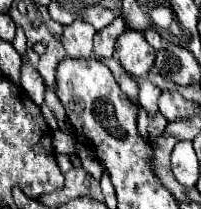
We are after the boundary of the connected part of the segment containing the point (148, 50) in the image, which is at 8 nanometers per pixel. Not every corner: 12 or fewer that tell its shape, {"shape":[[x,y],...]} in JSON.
{"shape":[[141,31],[117,37],[115,59],[133,77],[149,73],[155,49]]}

